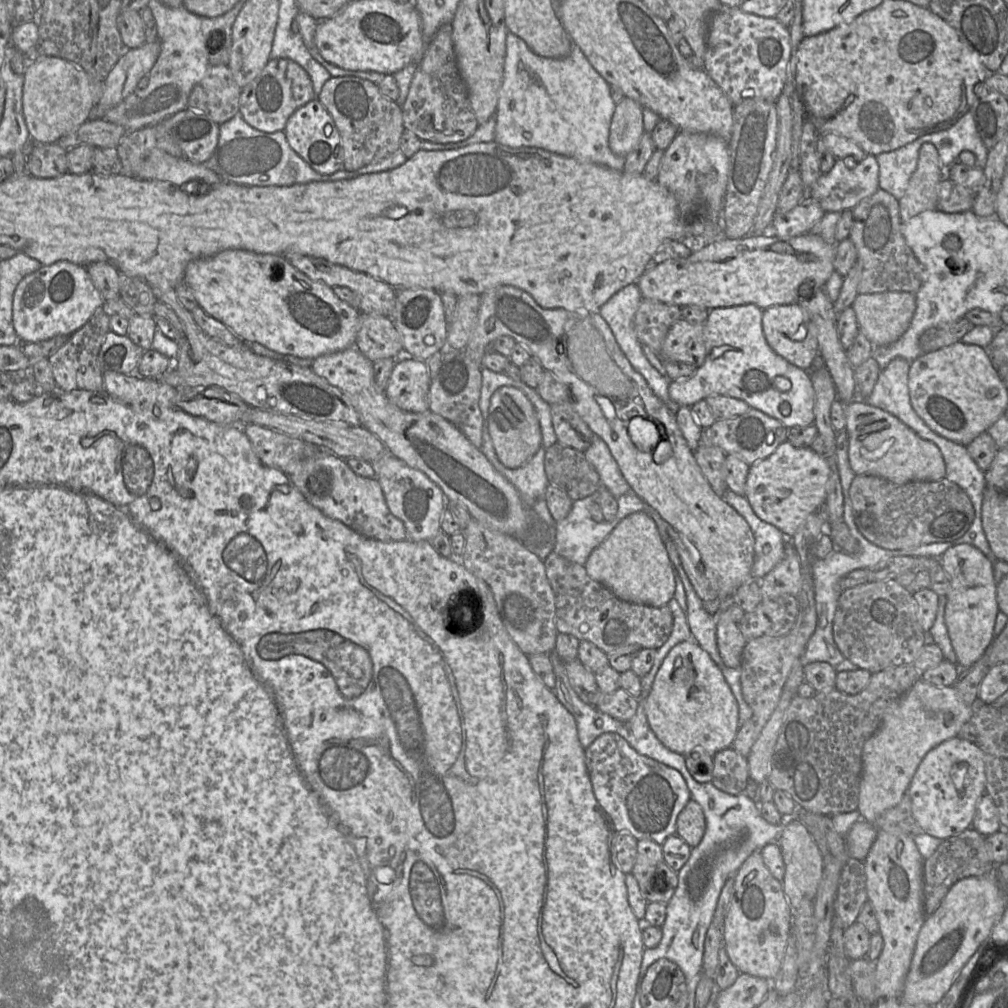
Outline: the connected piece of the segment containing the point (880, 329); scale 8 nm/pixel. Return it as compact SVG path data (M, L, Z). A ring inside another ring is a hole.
M909 292L859 294L853 308L862 332L874 346L885 346L897 341L908 329L916 309L916 297Z

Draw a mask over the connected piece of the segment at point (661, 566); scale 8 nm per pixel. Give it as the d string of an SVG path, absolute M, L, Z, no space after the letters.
M644 512L623 518L589 555L584 567L619 599L653 607L667 605L675 593L675 569L653 519Z

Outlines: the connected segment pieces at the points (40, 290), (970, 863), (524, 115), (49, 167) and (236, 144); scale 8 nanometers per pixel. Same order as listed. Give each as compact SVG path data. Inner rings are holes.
M61 260L25 276L17 285L12 303L13 326L18 340L37 343L55 336L71 336L83 327L93 313L103 308L106 314L129 320L135 312L121 298L104 300L94 287L86 267Z
M972 826L963 832L942 840L935 852L923 863L923 905L926 916L940 906L949 889L959 880L970 876L992 875L994 864L988 854L985 836Z
M508 31L503 81L495 112L493 141L510 148L539 148L582 162L624 171L625 158L615 155L609 148L610 124L615 108L610 85L572 40L571 52L567 57L546 58L535 54L523 39Z
M33 143L28 155L30 175L50 179L68 173L67 150L58 144Z
M238 112L232 119L219 125L216 149L205 166L223 182L241 186L290 186L319 181L338 181L383 172L402 165L408 159L400 150L355 171L339 170L333 174L314 171L289 145L284 131L267 133L251 127Z

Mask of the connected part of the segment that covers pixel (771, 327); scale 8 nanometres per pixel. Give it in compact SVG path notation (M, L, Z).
M798 304L773 305L762 311L762 330L767 344L790 364L811 371L820 358L816 327L808 313Z

